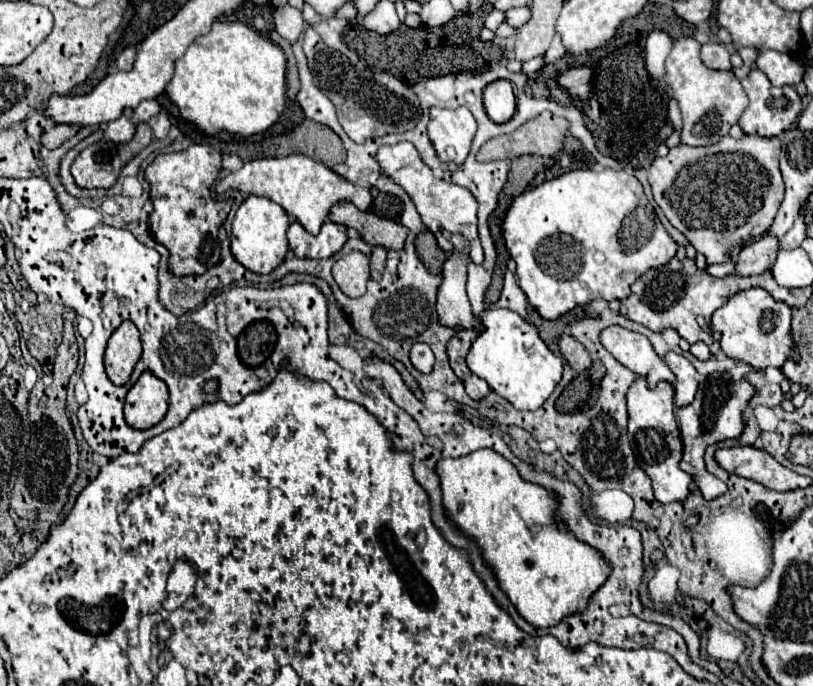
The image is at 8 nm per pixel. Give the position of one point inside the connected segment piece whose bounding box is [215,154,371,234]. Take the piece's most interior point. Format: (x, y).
(305, 189)

